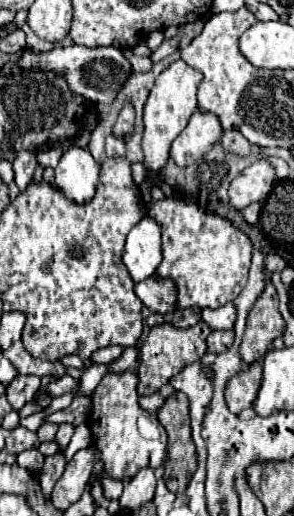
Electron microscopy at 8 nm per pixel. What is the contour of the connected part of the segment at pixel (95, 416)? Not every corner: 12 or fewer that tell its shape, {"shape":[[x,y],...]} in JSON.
{"shape":[[134,371],[92,393],[90,431],[112,479],[160,467],[166,431]]}

